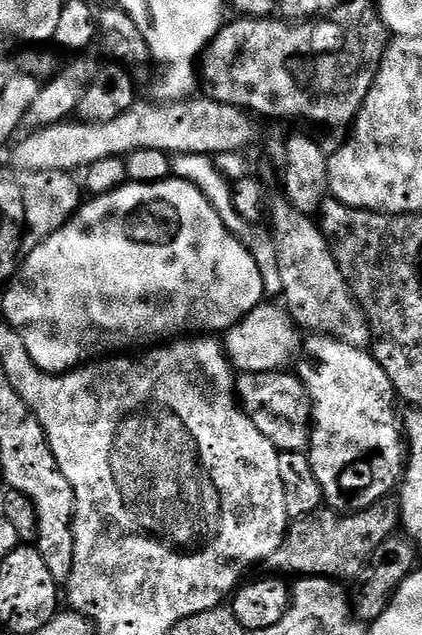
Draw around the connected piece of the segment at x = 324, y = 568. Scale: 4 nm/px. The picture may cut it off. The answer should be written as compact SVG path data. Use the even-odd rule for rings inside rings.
M395 498L383 499L357 515L341 515L338 511L321 509L305 519L297 519L284 534L282 545L266 560L269 572L280 577L323 577L337 581L355 580L367 567L374 549L382 545L400 527L400 504Z

